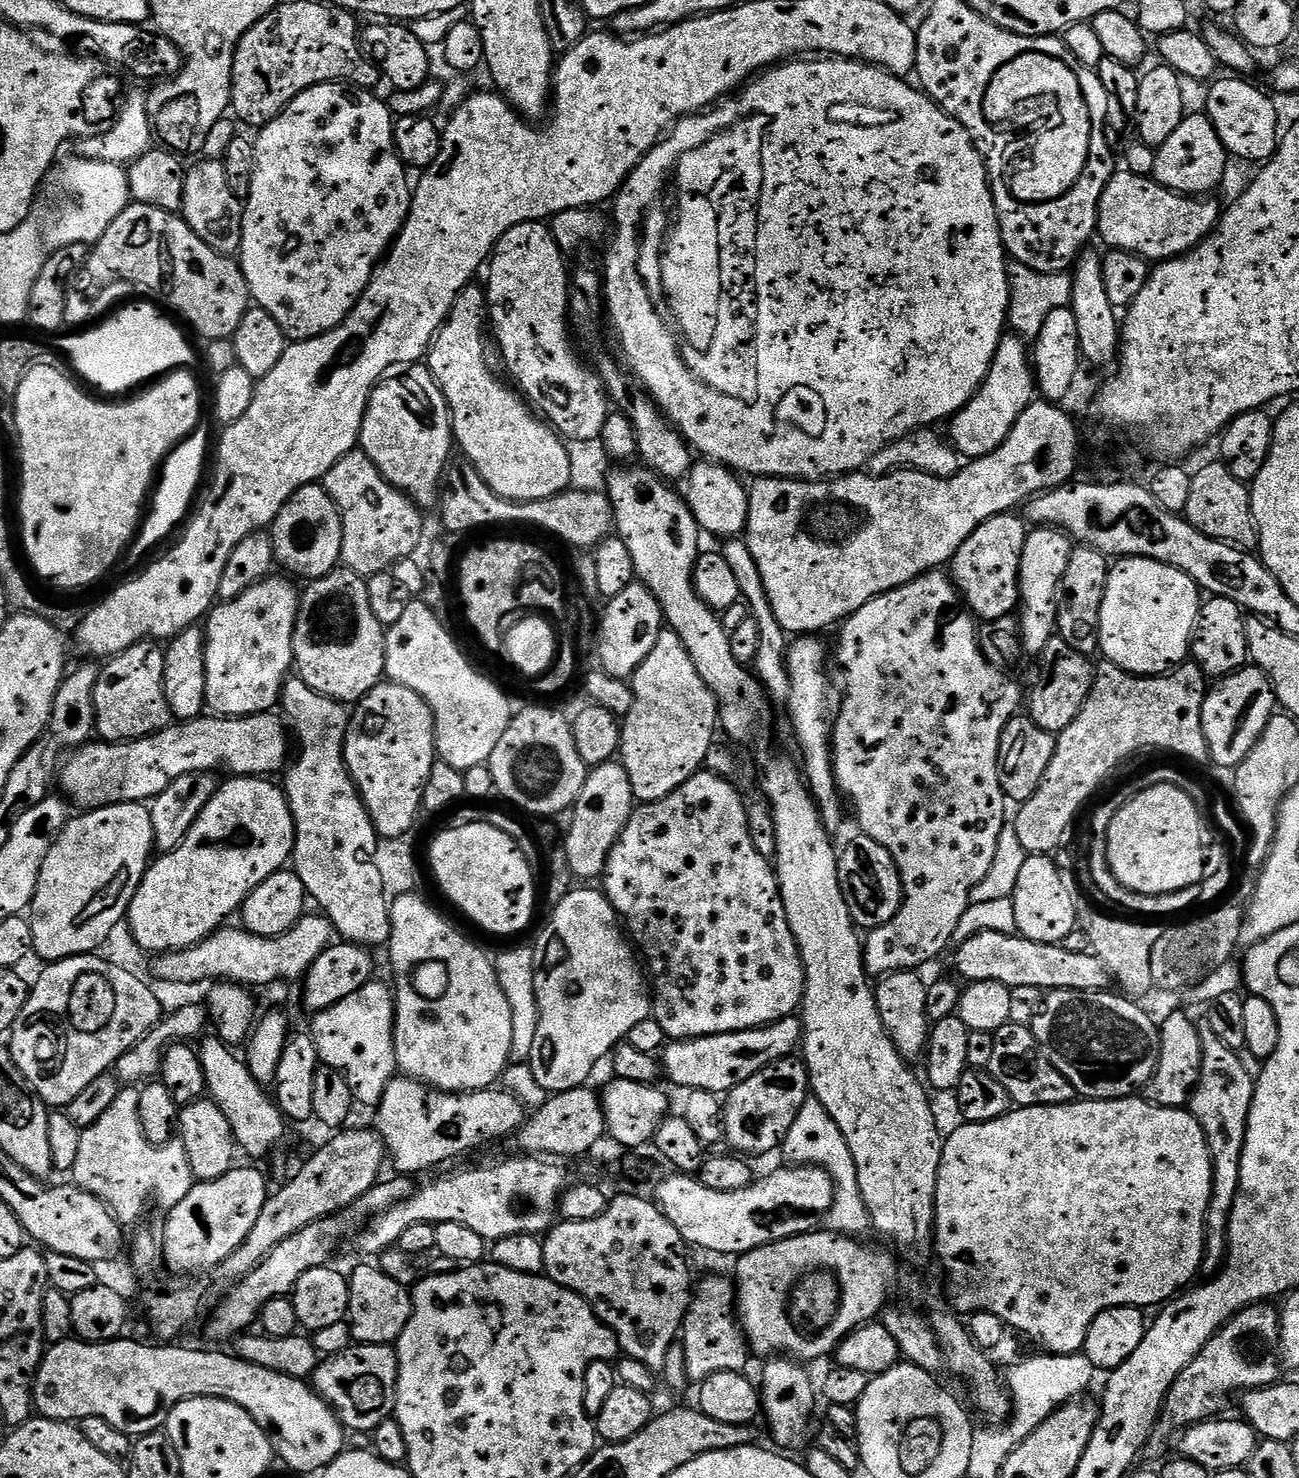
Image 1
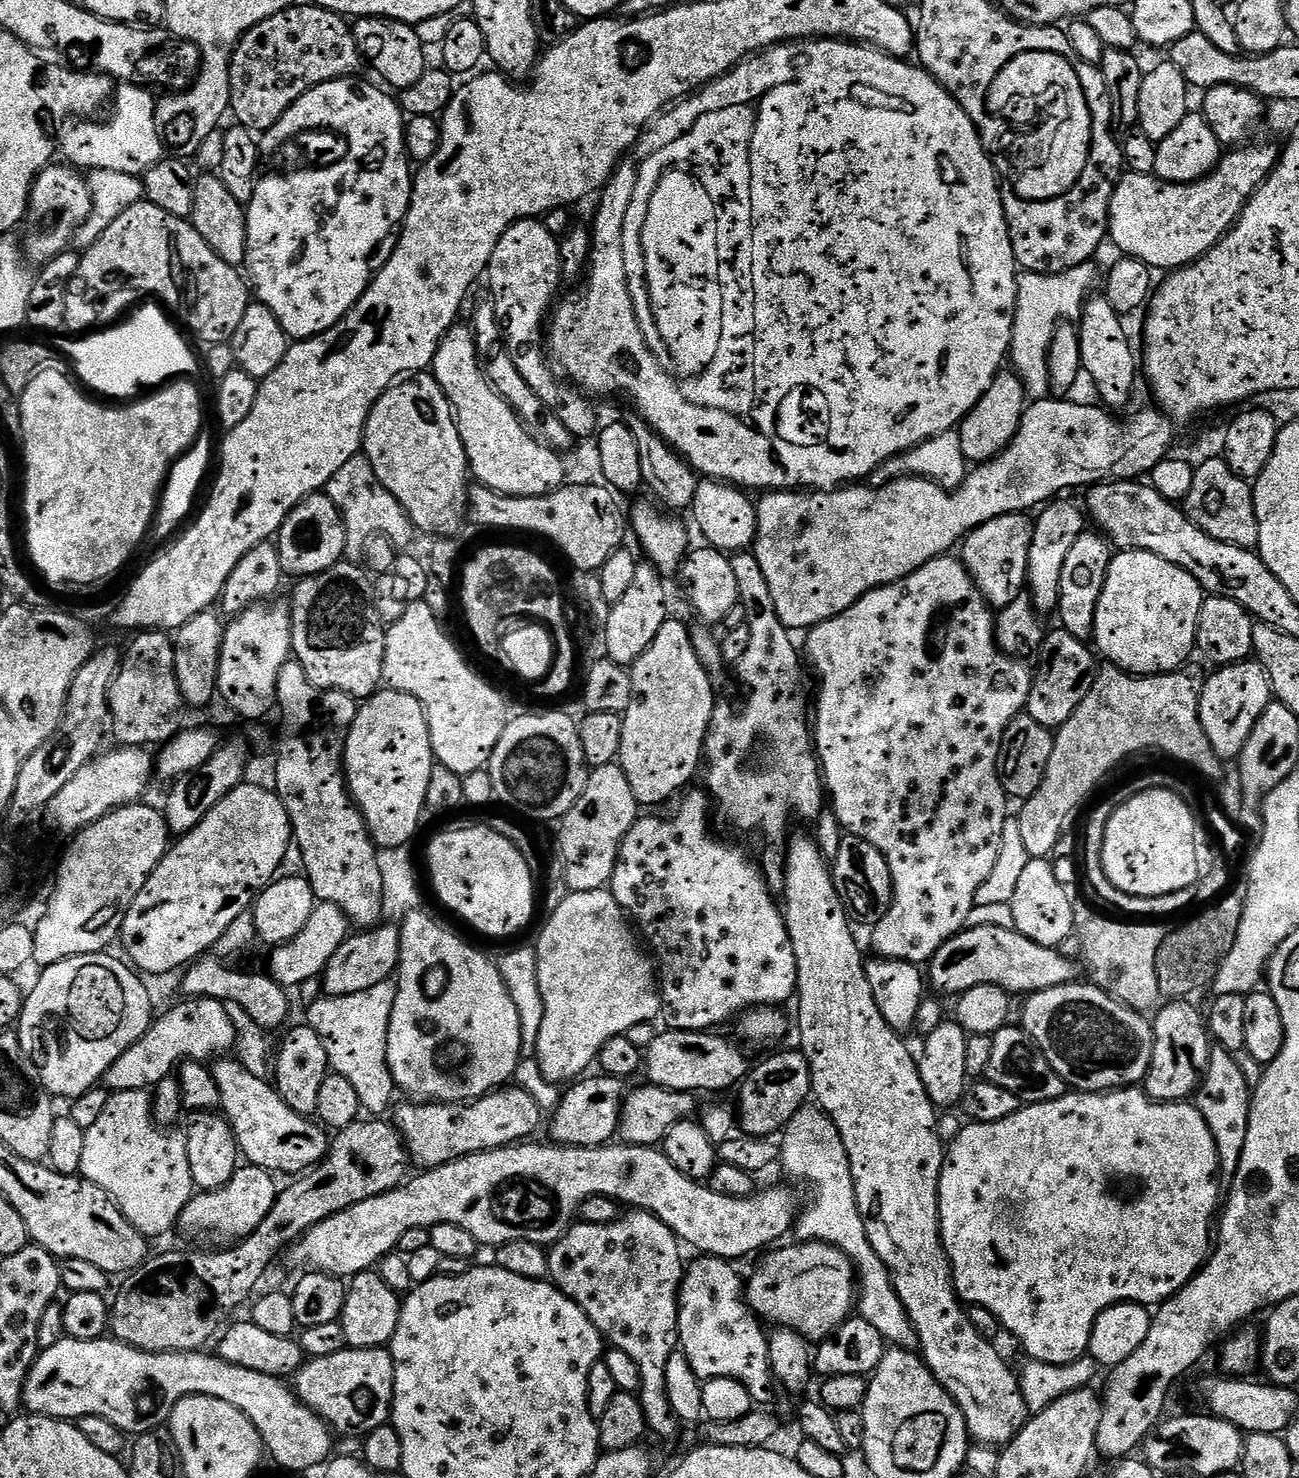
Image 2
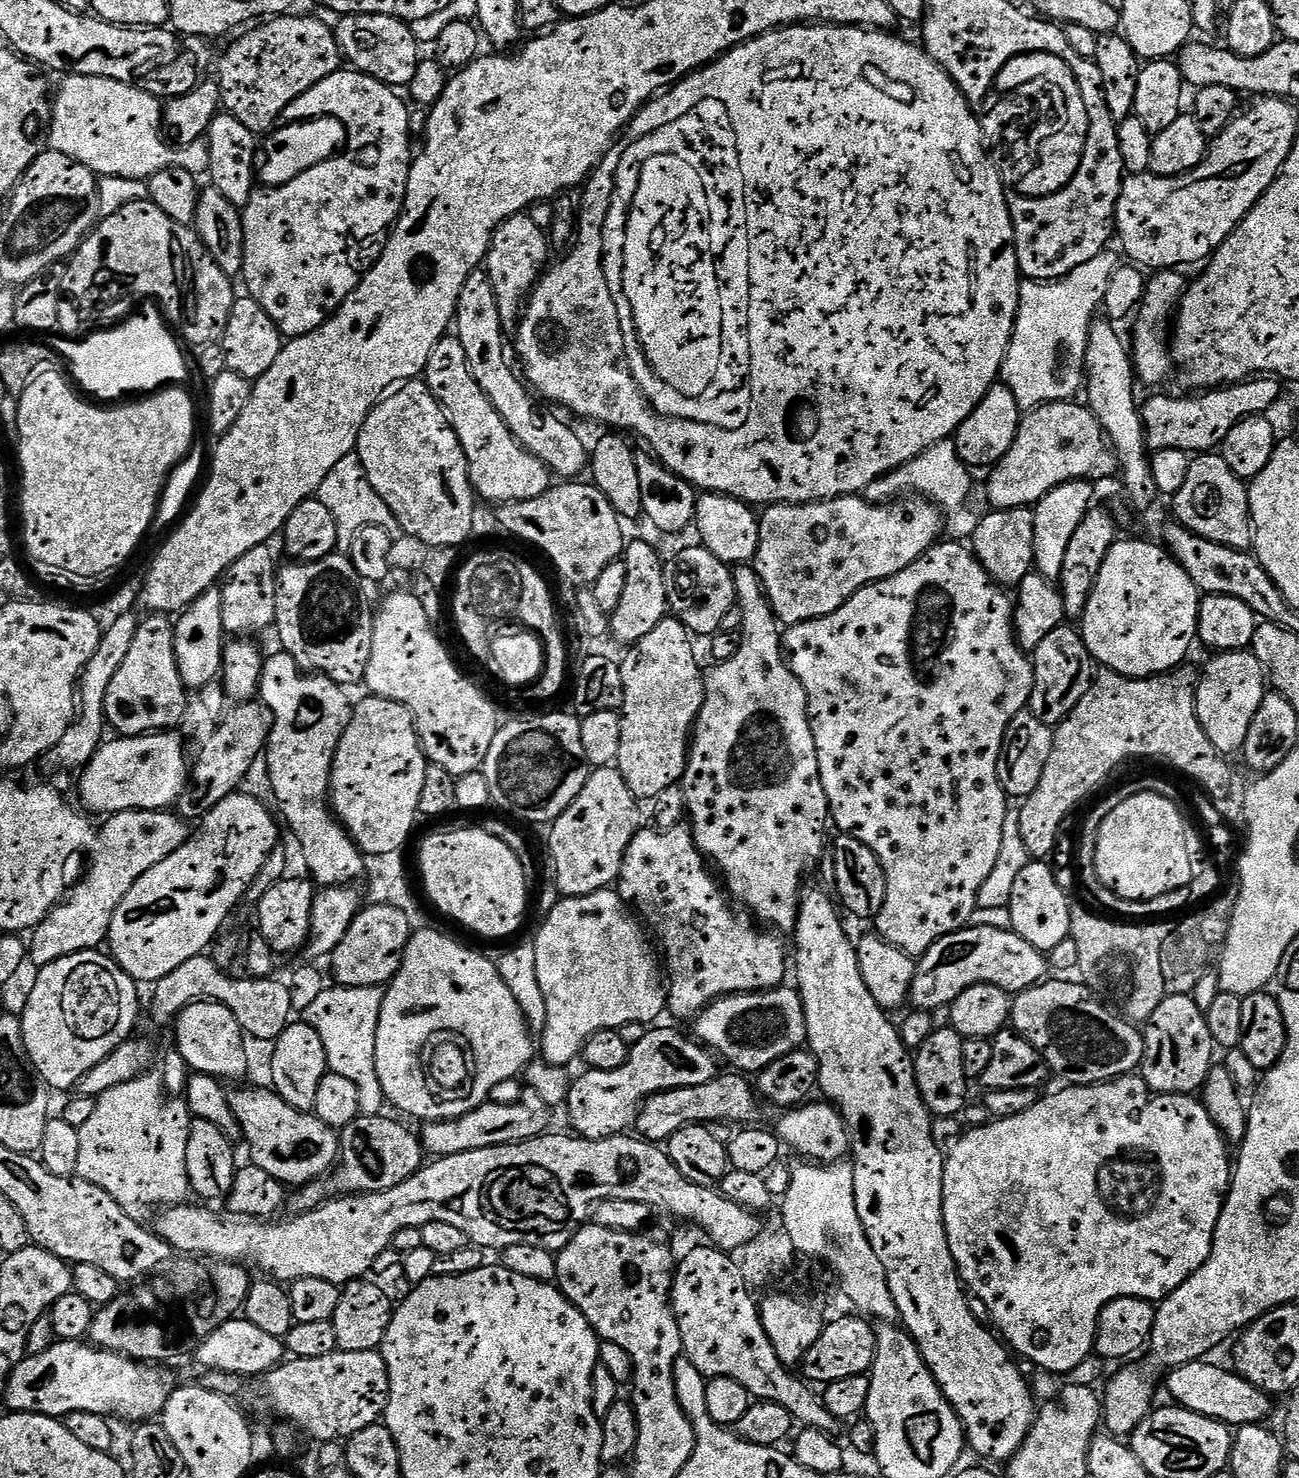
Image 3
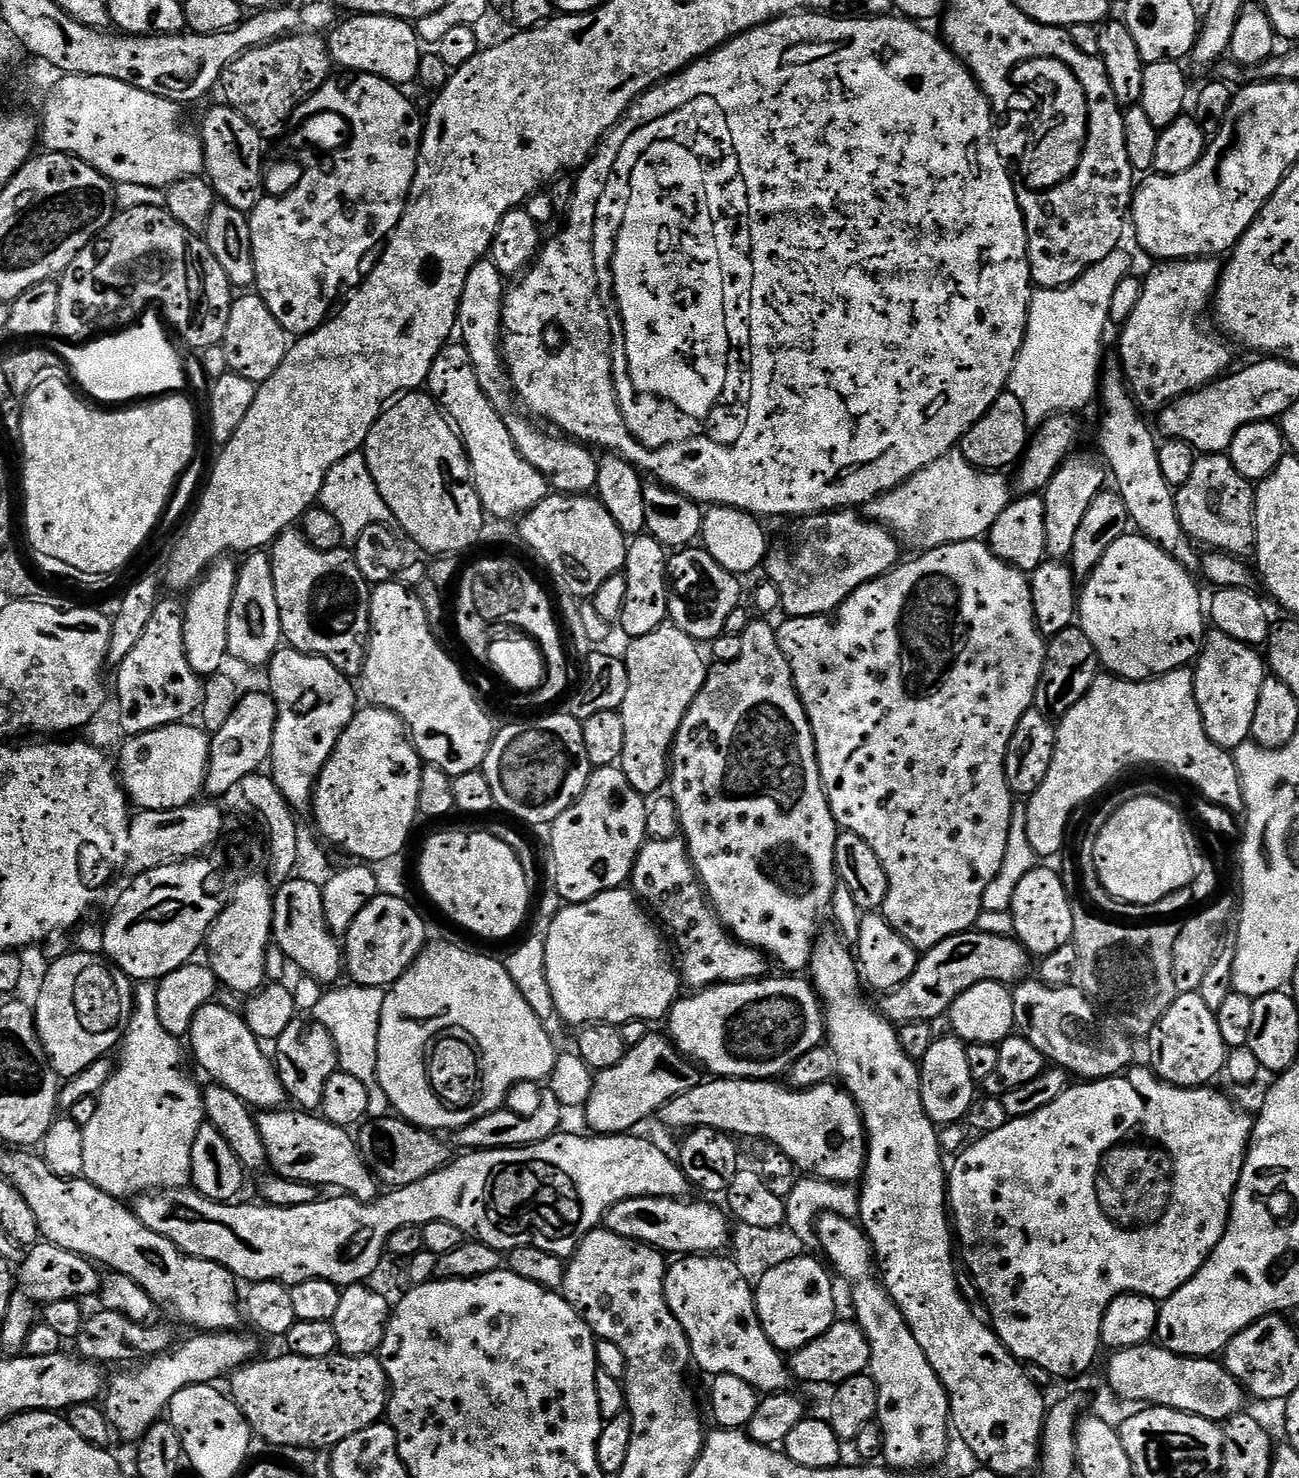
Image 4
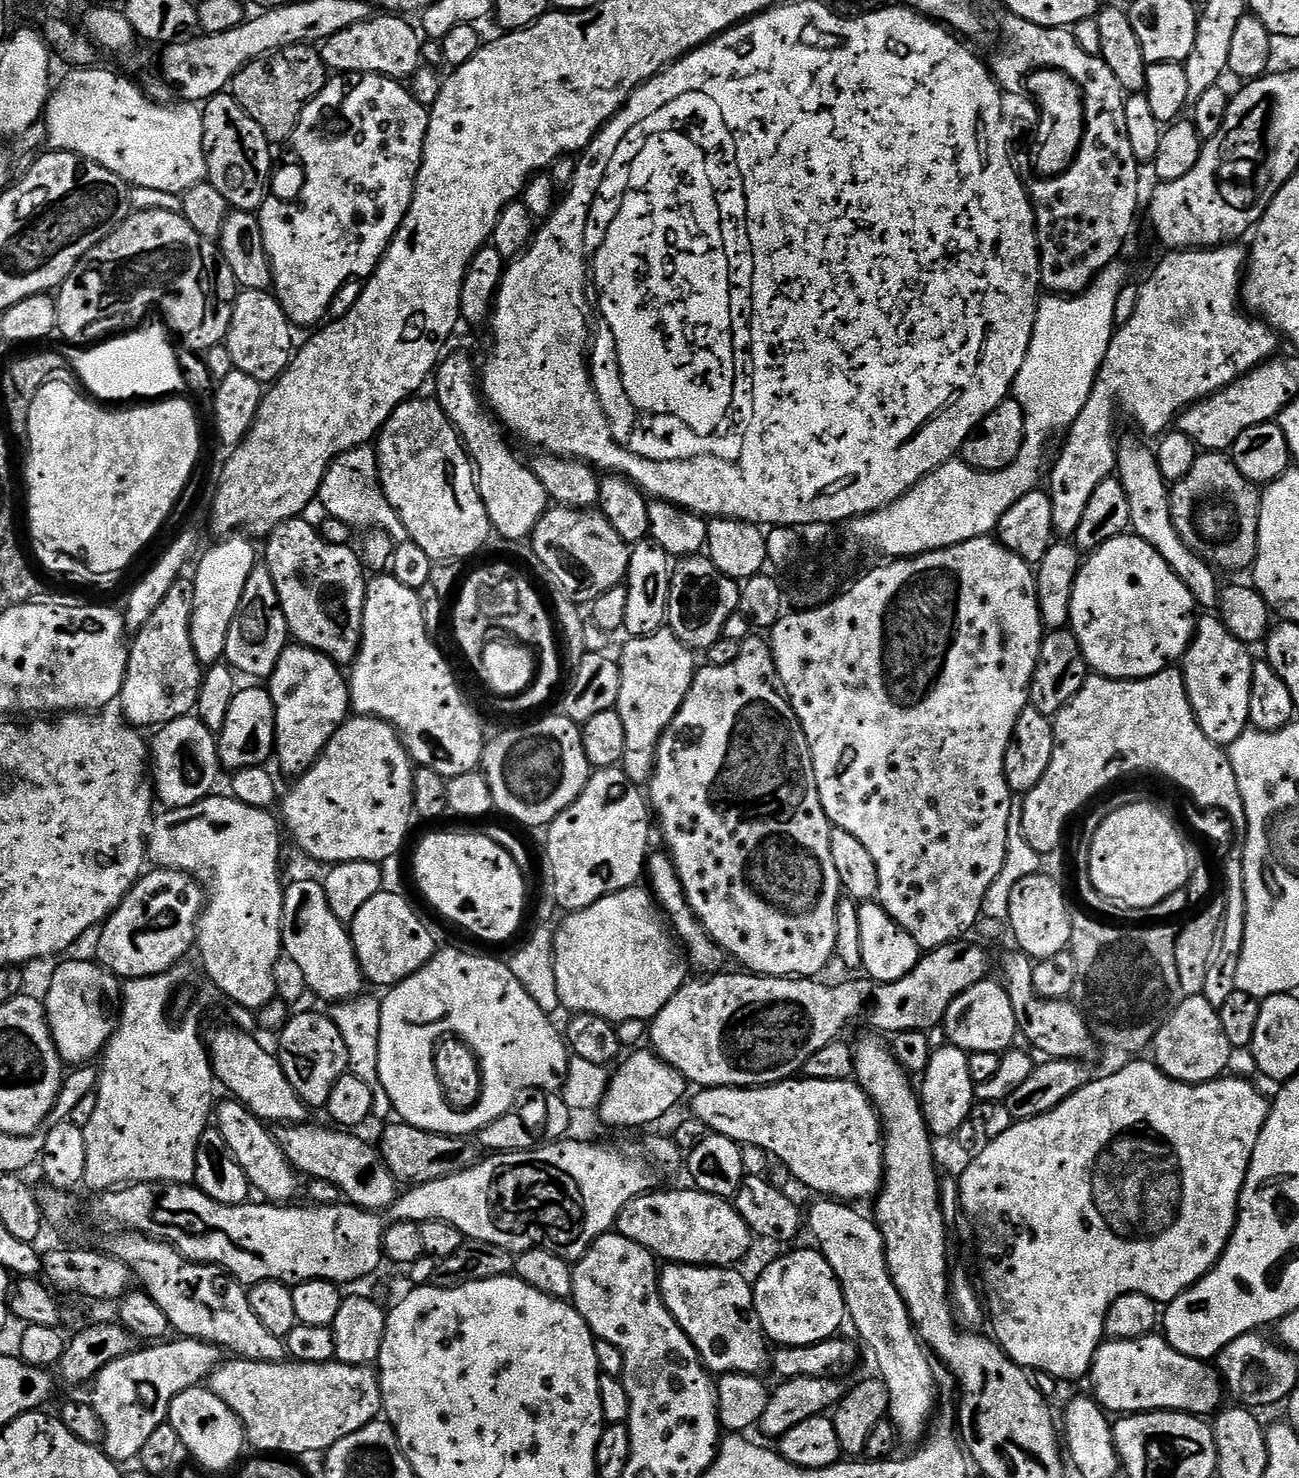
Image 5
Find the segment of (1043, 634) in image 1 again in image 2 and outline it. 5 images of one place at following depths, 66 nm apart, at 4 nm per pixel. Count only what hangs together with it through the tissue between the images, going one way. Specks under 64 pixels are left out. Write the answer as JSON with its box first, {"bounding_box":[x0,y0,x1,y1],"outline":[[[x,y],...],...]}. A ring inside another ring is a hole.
{"bounding_box":[1028,498,1086,614],"outline":[[[1057,498],[1041,507],[1032,525],[1030,542],[1030,562],[1028,563],[1028,582],[1030,595],[1036,611],[1041,614],[1055,613],[1060,607],[1060,587],[1062,586],[1062,565],[1069,551],[1086,531],[1086,512],[1068,498]]]}

